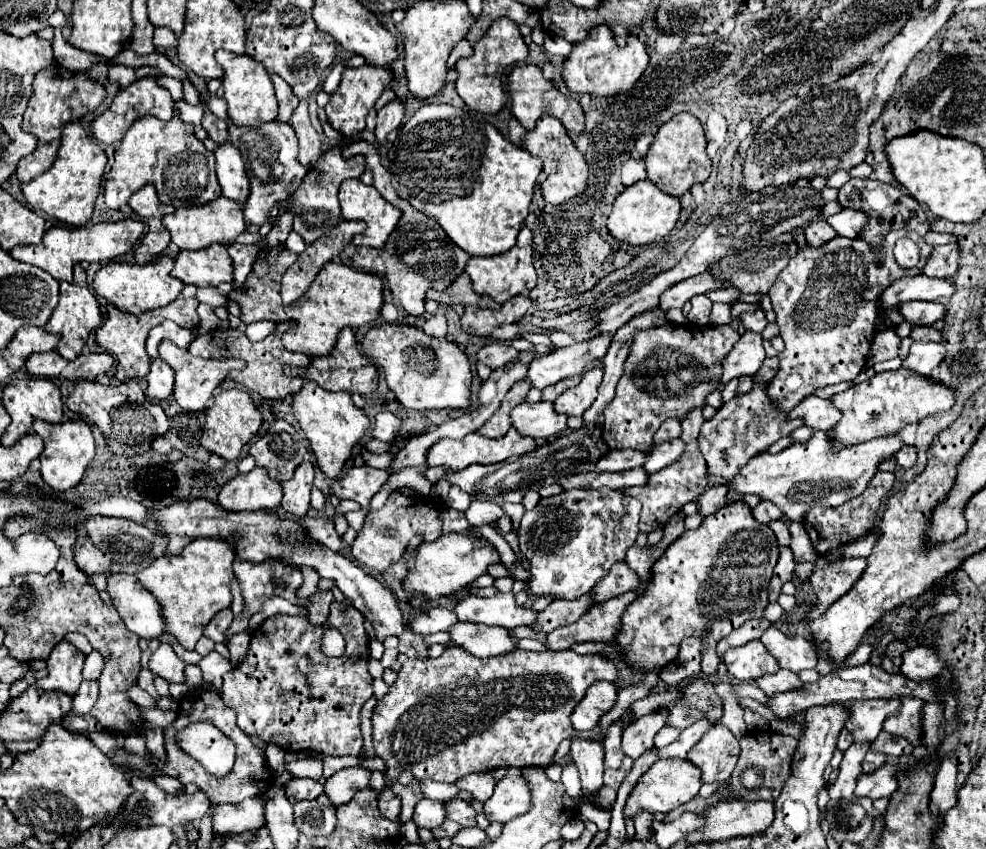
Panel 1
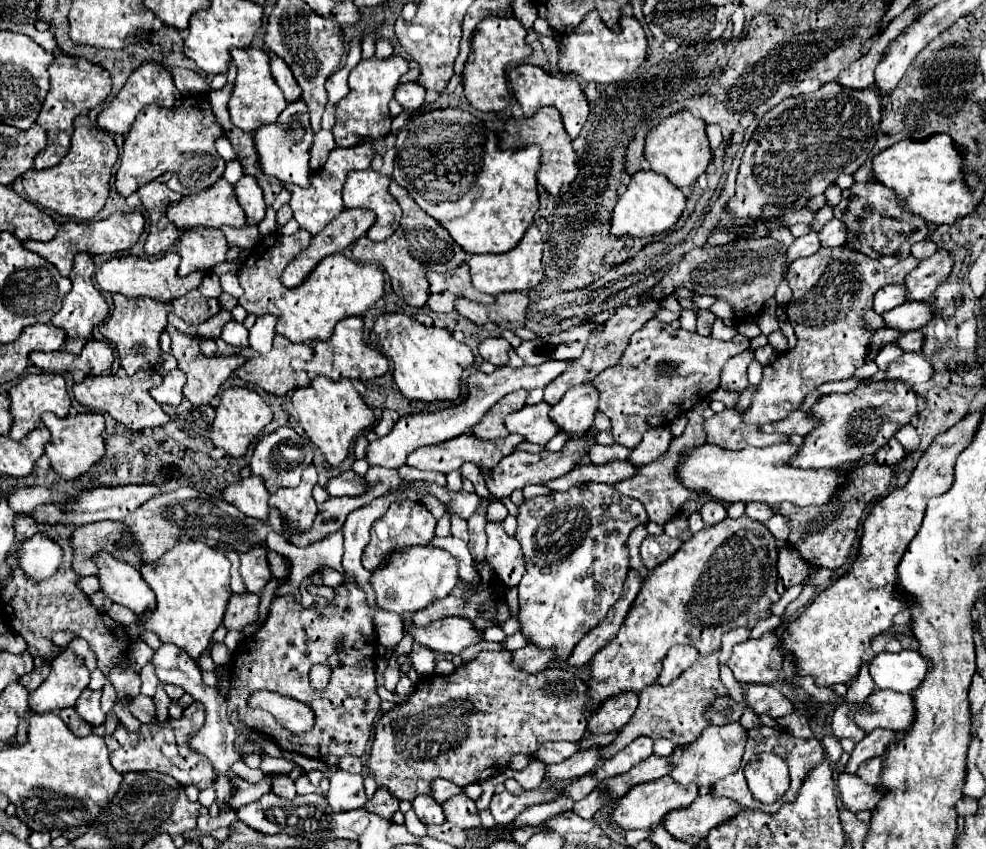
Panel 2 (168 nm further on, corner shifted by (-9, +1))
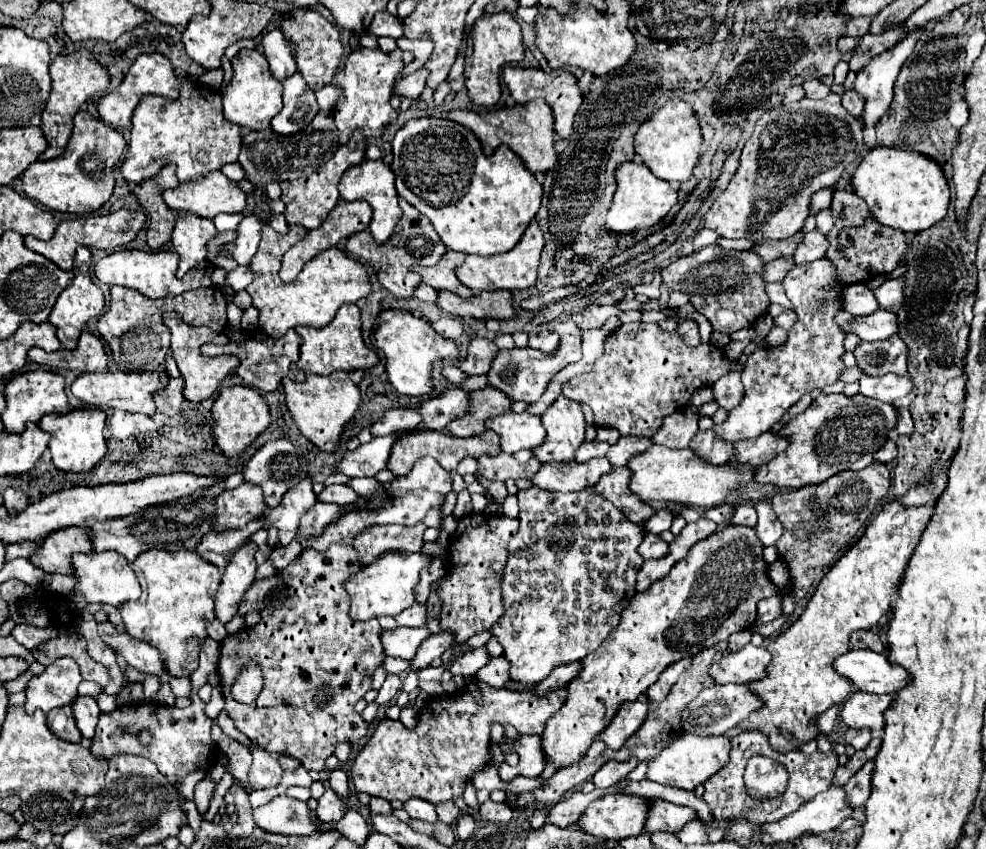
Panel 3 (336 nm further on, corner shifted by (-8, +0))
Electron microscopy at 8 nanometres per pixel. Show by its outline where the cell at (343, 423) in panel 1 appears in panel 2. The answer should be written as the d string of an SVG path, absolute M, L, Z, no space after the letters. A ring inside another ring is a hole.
M316 376L308 386L294 390L292 404L306 436L322 450L330 466L342 464L354 438L374 424L374 412L368 408L348 378L334 382L330 378Z

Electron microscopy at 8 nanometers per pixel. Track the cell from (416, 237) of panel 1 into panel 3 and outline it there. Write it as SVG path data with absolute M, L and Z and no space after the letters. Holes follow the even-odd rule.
M401 199L401 209L403 209L403 217L397 223L393 235L383 245L375 243L369 231L361 231L347 239L347 251L355 255L357 259L367 261L377 271L379 283L387 291L391 291L395 297L413 297L417 285L421 283L421 277L419 273L415 273L415 267L417 265L437 265L439 257L447 253L447 247L443 245L441 237L435 233L431 221L427 221L427 217L423 217L413 205L407 205L407 201Z

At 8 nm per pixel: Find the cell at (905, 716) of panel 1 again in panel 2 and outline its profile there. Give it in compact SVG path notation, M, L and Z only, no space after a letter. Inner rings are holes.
M876 690L866 698L864 706L868 706L870 712L856 712L854 720L866 734L876 728L906 732L914 720L914 704L910 694Z

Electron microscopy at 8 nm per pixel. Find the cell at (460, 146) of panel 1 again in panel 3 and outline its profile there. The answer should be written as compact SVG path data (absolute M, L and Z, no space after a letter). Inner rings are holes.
M419 117L407 121L393 139L391 171L397 177L395 187L399 197L433 223L447 249L467 255L497 255L511 251L537 215L543 195L535 175L527 171L521 157L509 149L509 145L501 145L491 157L487 157L475 133L447 117Z

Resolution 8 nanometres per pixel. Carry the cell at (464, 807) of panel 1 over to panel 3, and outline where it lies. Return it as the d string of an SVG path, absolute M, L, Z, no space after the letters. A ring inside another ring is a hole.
M447 801L447 803L439 803L437 805L437 815L439 815L439 819L443 823L449 823L451 825L451 823L455 823L461 817L461 811L459 811L459 807L455 803Z

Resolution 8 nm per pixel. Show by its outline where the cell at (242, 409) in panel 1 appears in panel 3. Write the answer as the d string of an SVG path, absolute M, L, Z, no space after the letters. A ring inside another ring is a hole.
M243 385L223 389L211 407L211 415L213 415L211 419L213 439L225 457L241 455L271 423L265 399L253 387L243 387Z

